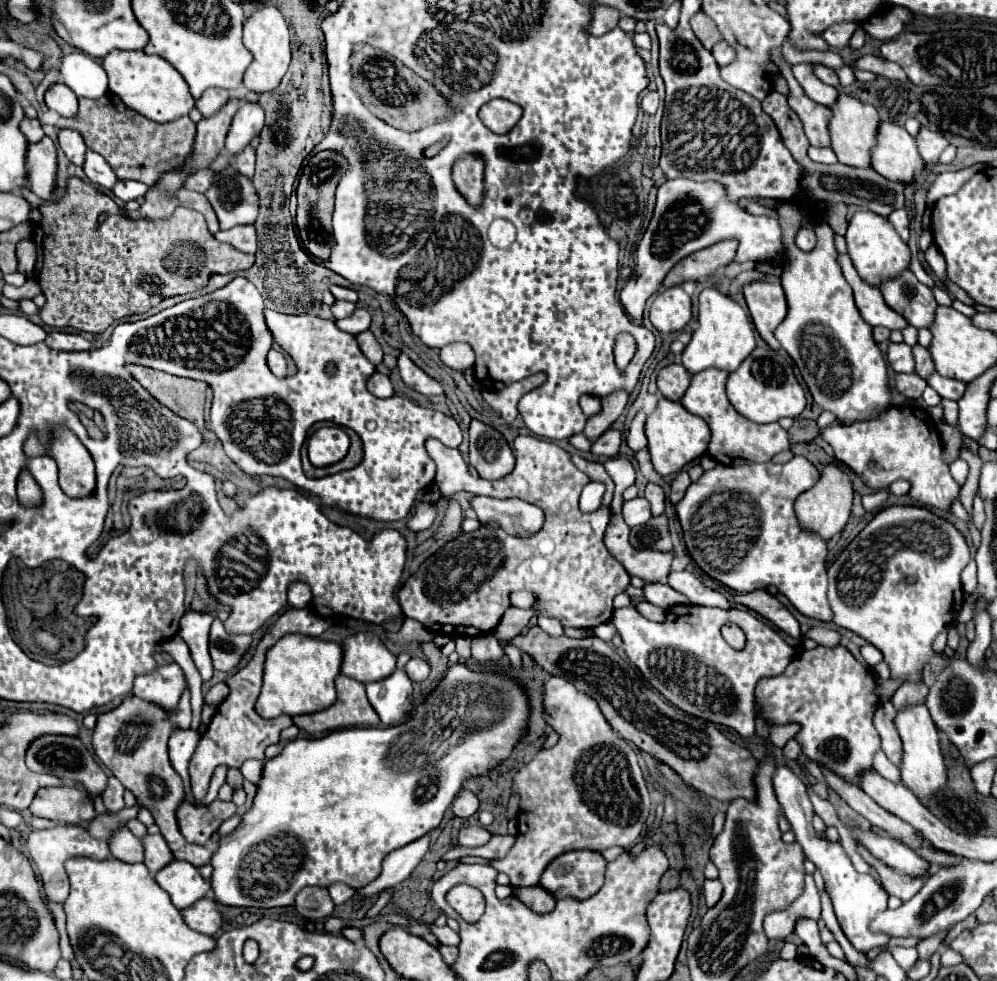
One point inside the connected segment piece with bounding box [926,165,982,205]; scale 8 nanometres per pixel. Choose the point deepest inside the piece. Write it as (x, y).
(947, 183)

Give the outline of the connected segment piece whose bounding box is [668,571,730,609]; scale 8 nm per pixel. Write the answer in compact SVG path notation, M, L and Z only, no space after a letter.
M678 571L668 575L668 585L680 593L684 593L694 605L708 605L708 607L720 607L720 609L730 609L728 599L714 591L708 589L696 575L688 571Z

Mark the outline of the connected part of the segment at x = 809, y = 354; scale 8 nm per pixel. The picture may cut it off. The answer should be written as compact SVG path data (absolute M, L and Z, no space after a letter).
M780 203L778 209L778 221L784 237L784 273L782 273L782 287L788 299L788 315L782 321L782 325L776 329L776 339L780 341L782 349L796 361L816 405L832 411L840 423L854 423L858 419L876 419L890 403L890 389L888 389L888 373L886 373L886 361L882 357L882 351L878 349L872 327L862 321L860 311L854 305L852 289L846 283L842 269L838 265L838 251L834 245L834 231L830 225L818 225L816 237L818 245L814 251L804 253L796 249L794 235L796 229L802 225L802 213L794 203Z

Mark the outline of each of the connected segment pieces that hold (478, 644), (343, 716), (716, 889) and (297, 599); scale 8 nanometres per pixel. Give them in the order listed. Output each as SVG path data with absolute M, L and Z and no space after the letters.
M478 635L472 639L472 659L478 663L498 661L504 655L500 641L494 635Z
M346 675L336 677L336 703L320 713L298 715L298 729L306 733L326 733L342 727L378 727L380 719L372 709L364 685Z
M718 879L714 881L704 881L704 895L706 895L706 905L712 907L716 905L716 901L720 901L722 897L722 885Z
M296 583L292 585L292 589L288 589L288 603L294 608L305 608L311 603L311 600L312 591L304 583Z

